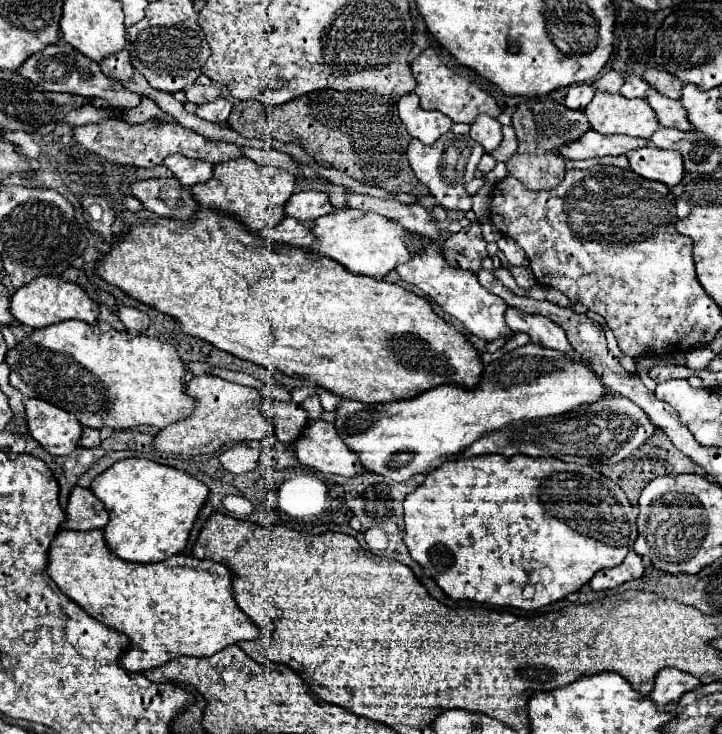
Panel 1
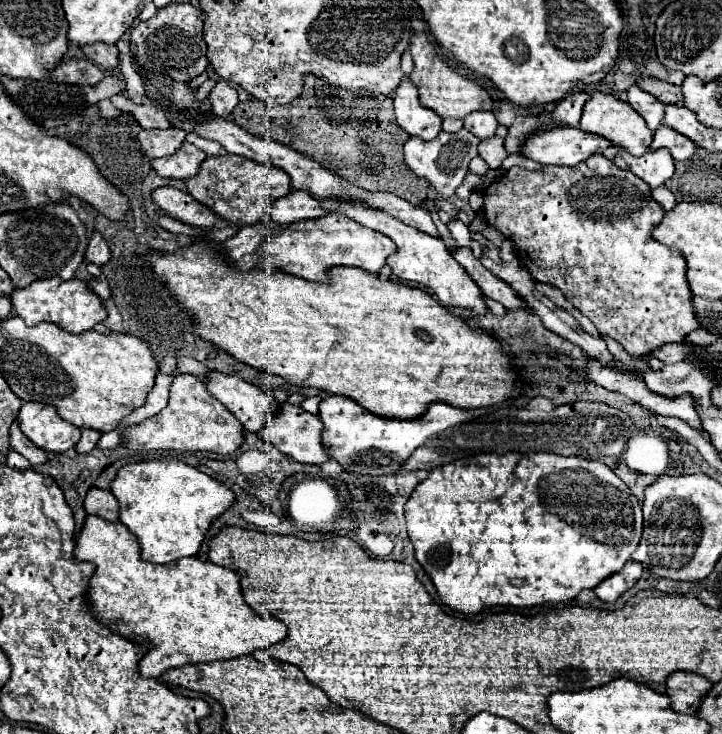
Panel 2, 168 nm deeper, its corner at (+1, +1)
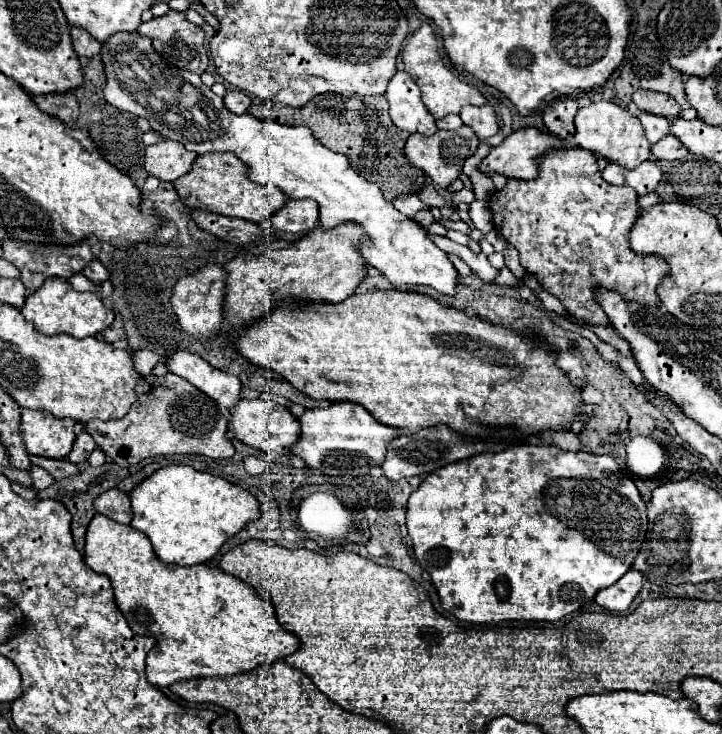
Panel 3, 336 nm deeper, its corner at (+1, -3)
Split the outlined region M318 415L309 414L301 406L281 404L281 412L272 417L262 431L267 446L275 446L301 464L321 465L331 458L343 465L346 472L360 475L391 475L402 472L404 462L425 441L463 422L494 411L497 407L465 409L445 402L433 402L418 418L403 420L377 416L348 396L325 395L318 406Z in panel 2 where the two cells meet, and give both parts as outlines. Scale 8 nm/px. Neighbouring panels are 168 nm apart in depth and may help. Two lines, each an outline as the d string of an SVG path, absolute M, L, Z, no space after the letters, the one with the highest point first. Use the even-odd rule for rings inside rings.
M325 395L318 406L324 429L322 441L330 457L343 465L346 472L360 475L391 475L402 472L404 462L425 441L463 422L494 411L497 407L465 409L445 402L433 402L418 418L403 420L377 416L348 396Z
M289 403L281 404L281 412L272 417L262 431L262 439L267 446L275 446L279 452L286 454L301 464L321 465L331 460L328 449L322 441L324 424L318 415L309 414L301 406Z

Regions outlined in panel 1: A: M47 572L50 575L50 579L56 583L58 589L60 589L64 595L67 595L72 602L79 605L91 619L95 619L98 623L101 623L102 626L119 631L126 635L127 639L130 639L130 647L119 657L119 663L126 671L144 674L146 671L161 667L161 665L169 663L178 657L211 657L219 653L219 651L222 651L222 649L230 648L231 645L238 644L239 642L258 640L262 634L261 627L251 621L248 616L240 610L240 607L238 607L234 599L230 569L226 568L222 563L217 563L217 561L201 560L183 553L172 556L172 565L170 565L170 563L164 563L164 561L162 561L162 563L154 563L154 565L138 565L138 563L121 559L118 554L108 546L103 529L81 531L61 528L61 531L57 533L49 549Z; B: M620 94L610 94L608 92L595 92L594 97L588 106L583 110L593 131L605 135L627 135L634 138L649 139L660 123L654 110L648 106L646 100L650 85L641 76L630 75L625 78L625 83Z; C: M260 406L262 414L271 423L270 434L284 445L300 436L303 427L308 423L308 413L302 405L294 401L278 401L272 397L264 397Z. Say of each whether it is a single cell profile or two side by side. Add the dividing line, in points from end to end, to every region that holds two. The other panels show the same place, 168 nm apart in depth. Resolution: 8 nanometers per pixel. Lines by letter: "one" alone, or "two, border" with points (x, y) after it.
A: one
B: two, border (620, 94), (628, 98), (645, 99)
C: one

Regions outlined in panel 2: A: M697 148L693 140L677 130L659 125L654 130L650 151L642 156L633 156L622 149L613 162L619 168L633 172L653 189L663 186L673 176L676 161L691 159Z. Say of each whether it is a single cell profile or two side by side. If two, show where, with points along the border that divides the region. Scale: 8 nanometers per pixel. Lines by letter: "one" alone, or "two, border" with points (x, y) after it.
A: two, border (650, 149), (666, 148), (675, 161)

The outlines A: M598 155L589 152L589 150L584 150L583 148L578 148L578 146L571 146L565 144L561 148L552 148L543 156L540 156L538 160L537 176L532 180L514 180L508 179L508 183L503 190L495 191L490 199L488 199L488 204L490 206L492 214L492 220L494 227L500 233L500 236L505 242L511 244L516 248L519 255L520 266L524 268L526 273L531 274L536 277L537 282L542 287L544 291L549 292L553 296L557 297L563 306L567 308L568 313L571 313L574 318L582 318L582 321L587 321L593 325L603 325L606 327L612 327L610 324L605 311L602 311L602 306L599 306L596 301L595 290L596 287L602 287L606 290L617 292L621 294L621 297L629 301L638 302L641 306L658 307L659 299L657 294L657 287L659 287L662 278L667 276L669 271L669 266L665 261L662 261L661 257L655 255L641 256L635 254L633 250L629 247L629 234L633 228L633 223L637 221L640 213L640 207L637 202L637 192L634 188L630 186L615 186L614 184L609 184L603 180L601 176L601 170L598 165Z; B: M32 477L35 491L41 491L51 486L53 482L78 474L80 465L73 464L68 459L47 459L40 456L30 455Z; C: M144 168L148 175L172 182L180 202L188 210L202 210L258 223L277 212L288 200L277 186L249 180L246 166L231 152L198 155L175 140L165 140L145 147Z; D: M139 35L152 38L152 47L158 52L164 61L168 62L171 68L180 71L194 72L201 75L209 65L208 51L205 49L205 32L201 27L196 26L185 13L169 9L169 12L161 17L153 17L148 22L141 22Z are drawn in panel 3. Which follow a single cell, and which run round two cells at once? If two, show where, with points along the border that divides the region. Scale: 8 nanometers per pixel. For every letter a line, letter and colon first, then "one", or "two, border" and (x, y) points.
A: one
B: two, border (34, 465), (42, 467), (55, 481)
C: two, border (198, 155), (192, 161), (191, 167), (172, 182)
D: one

